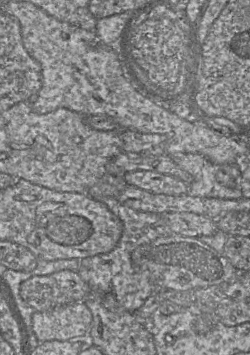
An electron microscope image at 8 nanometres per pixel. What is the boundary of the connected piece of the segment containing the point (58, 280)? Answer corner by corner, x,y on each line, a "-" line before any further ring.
62,270
46,276
34,276
21,284
24,302
35,311
84,301
89,293
78,271

